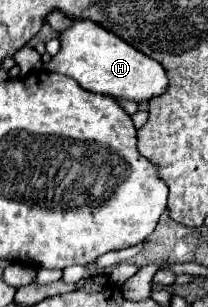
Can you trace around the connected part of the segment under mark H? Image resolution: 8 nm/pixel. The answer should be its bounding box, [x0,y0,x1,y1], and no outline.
[45,20,169,104]

